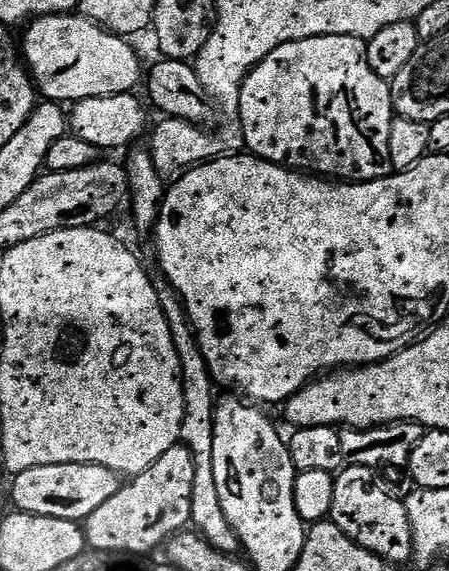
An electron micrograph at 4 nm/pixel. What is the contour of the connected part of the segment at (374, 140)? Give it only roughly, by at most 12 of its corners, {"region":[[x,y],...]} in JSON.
{"region":[[366,41],[287,42],[241,84],[244,147],[337,182],[392,176]]}

